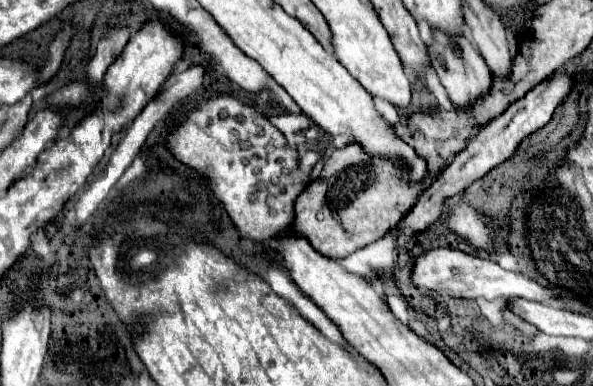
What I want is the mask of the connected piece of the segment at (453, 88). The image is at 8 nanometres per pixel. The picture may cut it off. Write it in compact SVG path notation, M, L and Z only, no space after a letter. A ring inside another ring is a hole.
M432 31L432 43L428 45L428 51L432 51L430 61L450 97L450 101L456 107L468 107L470 101L482 97L490 89L492 75L482 59L482 55L478 55L478 49L474 47L474 43L470 39L466 39L464 35L462 35L462 39L458 39L458 47L460 47L458 55L454 55L454 51L450 51L448 43L450 43L450 39L446 39L446 35L442 35L442 31Z

